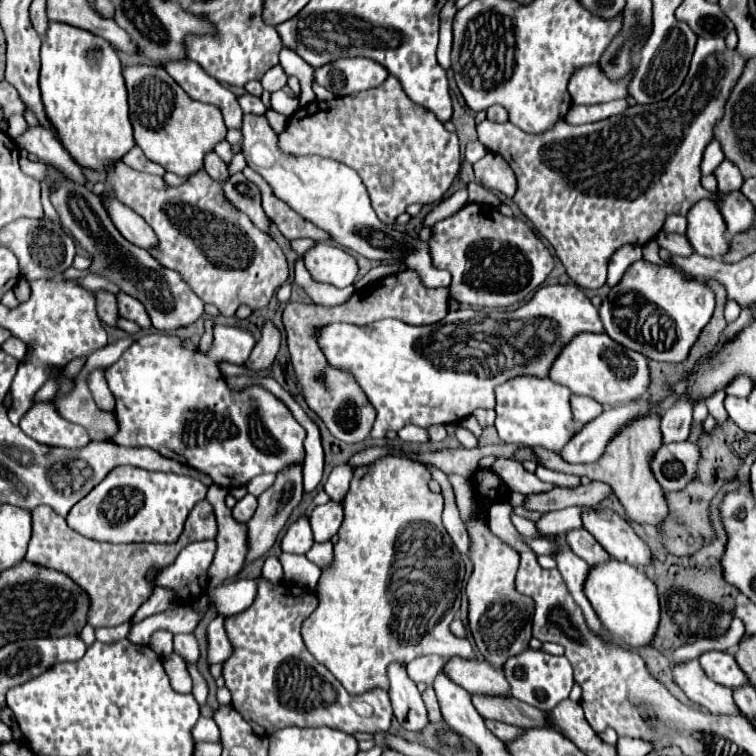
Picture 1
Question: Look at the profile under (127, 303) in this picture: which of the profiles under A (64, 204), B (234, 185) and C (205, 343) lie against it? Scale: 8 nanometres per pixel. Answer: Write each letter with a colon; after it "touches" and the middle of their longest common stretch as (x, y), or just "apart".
A: touches (140, 303)
B: apart
C: apart

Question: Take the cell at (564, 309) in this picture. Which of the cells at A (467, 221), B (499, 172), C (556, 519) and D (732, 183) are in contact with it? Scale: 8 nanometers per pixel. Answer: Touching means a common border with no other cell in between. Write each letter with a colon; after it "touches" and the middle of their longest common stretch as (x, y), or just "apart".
A: touches (522, 302)
B: apart
C: apart
D: apart

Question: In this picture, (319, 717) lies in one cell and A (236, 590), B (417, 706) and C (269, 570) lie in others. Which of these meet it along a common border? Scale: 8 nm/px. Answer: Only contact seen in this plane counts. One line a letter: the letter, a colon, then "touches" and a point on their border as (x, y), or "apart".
A: touches (250, 604)
B: touches (390, 703)
C: touches (270, 582)

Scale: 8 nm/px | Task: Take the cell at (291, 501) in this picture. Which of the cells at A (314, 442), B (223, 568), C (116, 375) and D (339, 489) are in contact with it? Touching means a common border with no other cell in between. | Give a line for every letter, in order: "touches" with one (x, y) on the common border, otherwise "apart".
A: touches (301, 479)
B: touches (246, 543)
C: touches (288, 466)
D: apart

